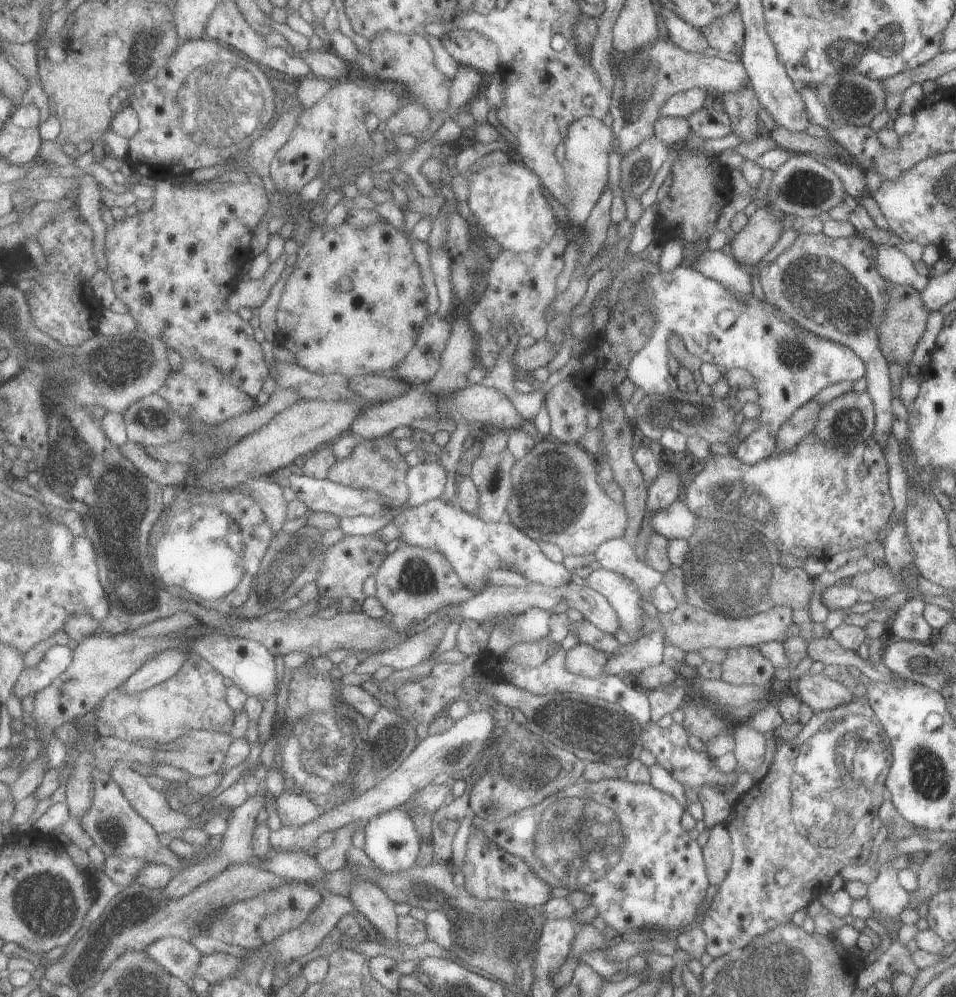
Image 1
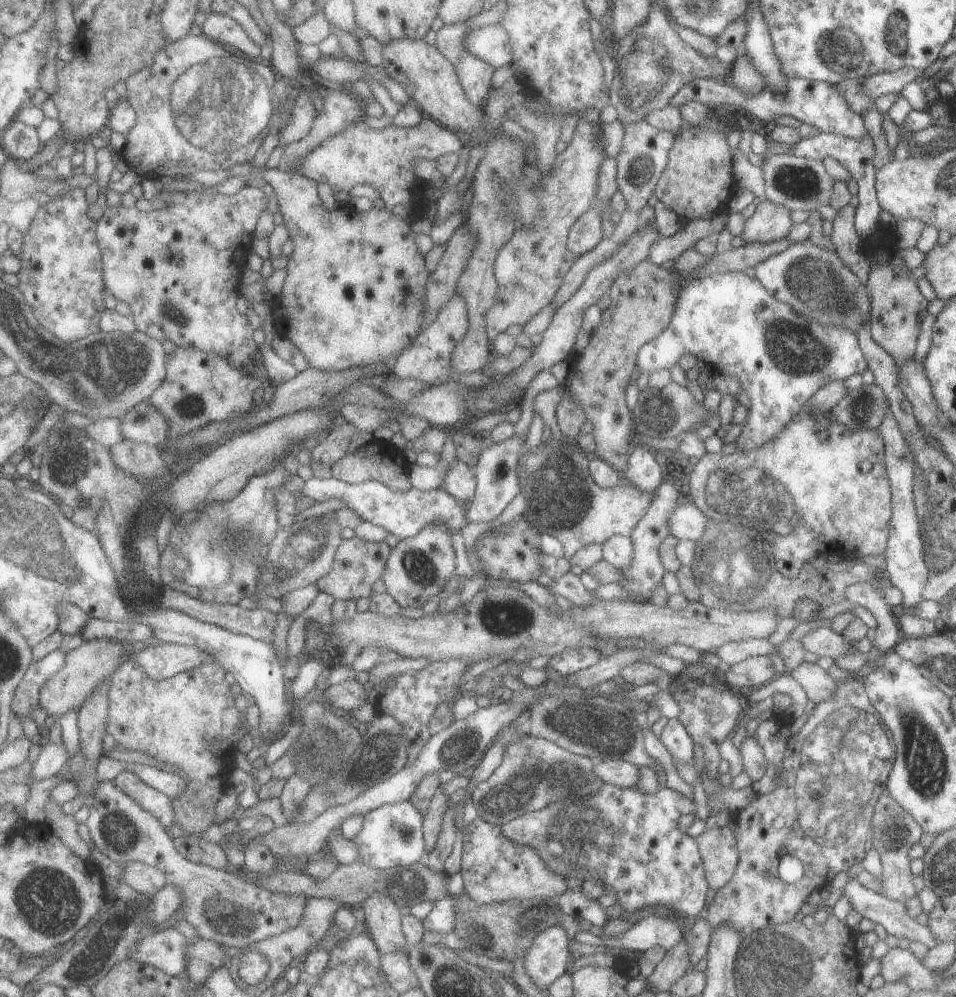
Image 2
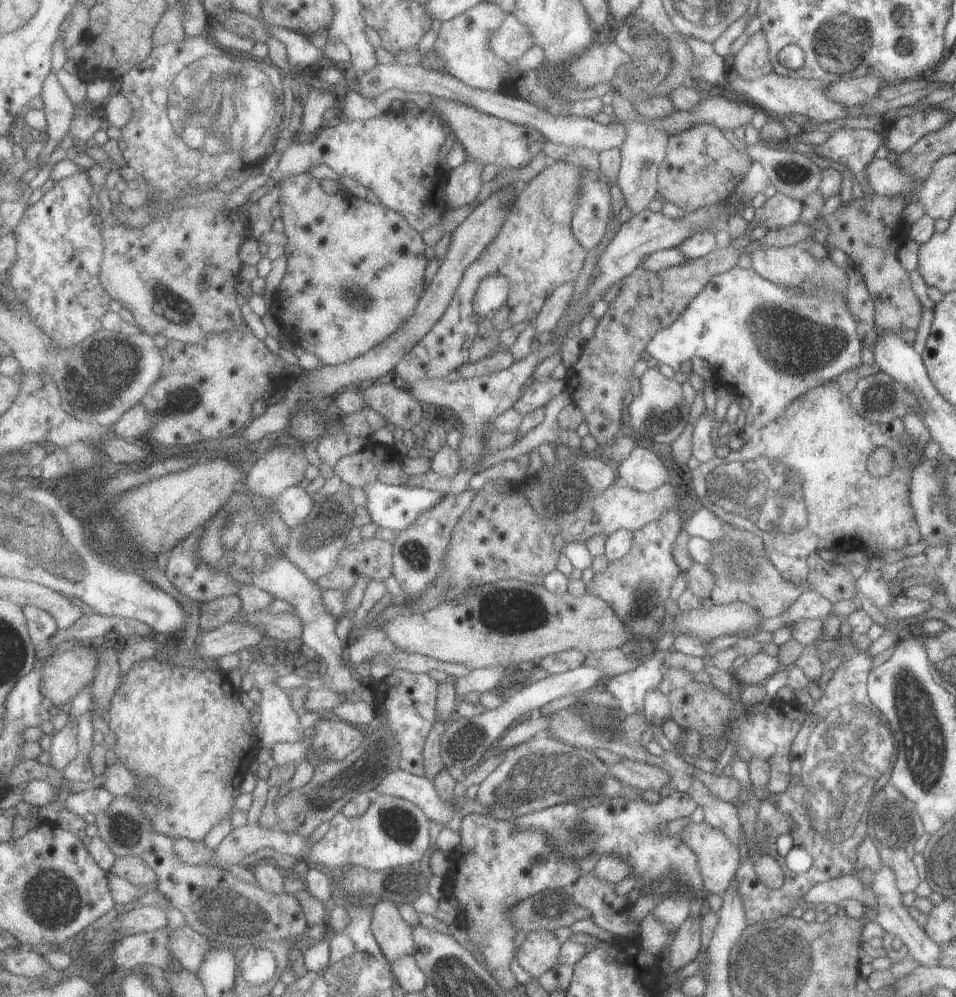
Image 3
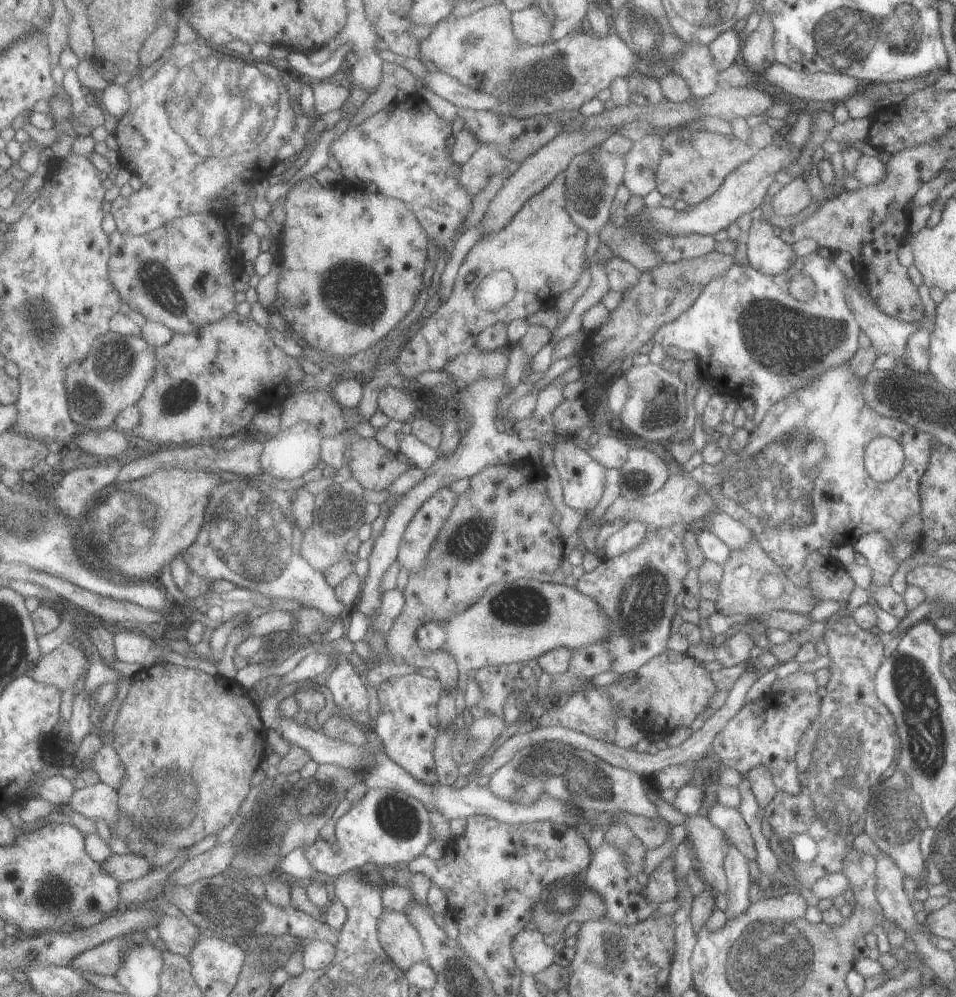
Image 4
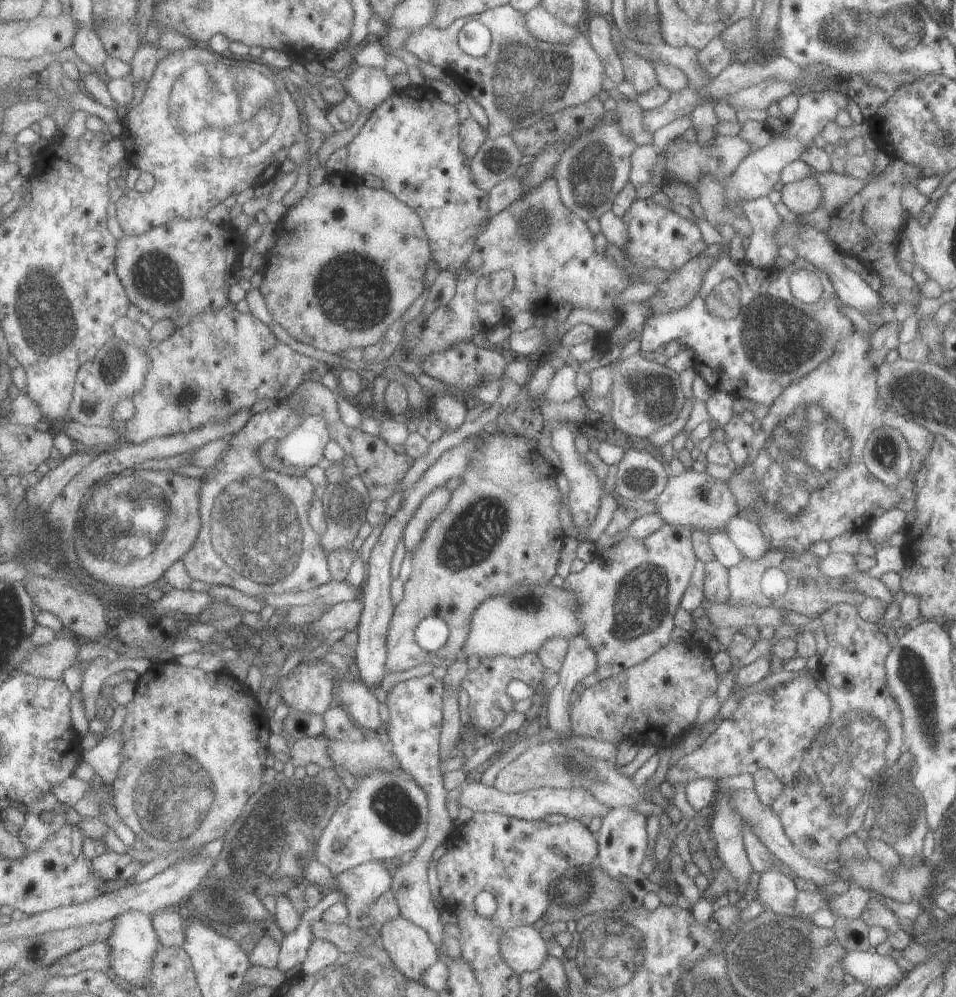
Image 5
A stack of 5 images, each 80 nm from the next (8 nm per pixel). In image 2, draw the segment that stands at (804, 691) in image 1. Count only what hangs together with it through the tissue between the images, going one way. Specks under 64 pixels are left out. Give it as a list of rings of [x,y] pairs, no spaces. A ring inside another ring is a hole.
[[[802,661],[790,673],[804,688],[809,700],[815,704],[826,700],[836,692],[837,682],[833,681],[827,670],[817,663]]]

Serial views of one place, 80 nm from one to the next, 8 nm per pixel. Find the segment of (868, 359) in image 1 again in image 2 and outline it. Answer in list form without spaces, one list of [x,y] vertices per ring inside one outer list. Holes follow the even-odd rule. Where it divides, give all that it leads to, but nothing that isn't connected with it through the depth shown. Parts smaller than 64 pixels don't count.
[[[810,238],[792,243],[786,250],[769,256],[758,263],[754,270],[755,277],[770,293],[809,319],[816,319],[822,324],[836,323],[857,334],[861,322],[870,317],[871,298],[867,283],[861,284],[854,274],[854,268],[843,264],[834,252],[812,244]],[[889,406],[884,415],[878,430],[886,446],[886,468],[892,484],[892,510],[890,519],[890,532],[887,540],[887,549],[884,552],[886,567],[892,586],[898,587],[903,592],[903,603],[897,611],[900,630],[906,637],[916,637],[923,639],[932,636],[937,632],[934,621],[918,618],[913,615],[913,608],[921,602],[923,598],[922,589],[930,578],[930,573],[922,556],[921,539],[918,534],[919,522],[917,514],[914,514],[915,504],[913,501],[912,478],[914,478],[914,460],[910,456],[908,446],[904,444],[902,432],[896,422],[894,422]]]

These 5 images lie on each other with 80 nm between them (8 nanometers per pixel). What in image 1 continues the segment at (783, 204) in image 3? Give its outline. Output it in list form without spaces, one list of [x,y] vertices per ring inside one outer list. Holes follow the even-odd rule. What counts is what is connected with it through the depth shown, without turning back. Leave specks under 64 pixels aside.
[[[762,203],[730,243],[731,256],[738,266],[756,264],[766,253],[771,253],[783,233],[783,224],[773,217],[767,206]]]

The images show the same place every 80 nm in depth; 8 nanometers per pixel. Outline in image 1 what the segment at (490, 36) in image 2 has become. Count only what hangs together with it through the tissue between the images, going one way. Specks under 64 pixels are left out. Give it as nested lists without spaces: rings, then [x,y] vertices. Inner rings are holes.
[[[450,30],[441,38],[448,54],[460,65],[468,65],[491,77],[499,70],[497,44],[475,30]]]

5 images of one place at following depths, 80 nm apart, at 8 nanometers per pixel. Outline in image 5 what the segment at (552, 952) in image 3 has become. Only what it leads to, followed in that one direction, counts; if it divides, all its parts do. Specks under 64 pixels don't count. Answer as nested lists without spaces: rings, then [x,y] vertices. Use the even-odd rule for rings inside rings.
[[[532,926],[514,928],[501,940],[502,957],[518,975],[537,971],[548,958],[546,940]]]

